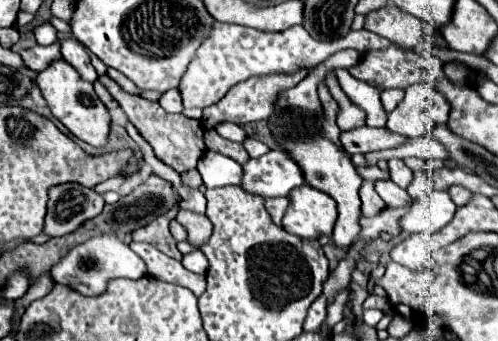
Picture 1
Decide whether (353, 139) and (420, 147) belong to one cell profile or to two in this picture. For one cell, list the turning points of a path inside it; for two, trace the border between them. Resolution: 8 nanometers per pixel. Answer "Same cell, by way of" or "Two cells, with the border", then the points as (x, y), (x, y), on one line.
Two cells, with the border (365, 155), (371, 152), (383, 151), (387, 149), (396, 149), (398, 148), (398, 146), (401, 146), (404, 142), (406, 142), (406, 140), (409, 139)

